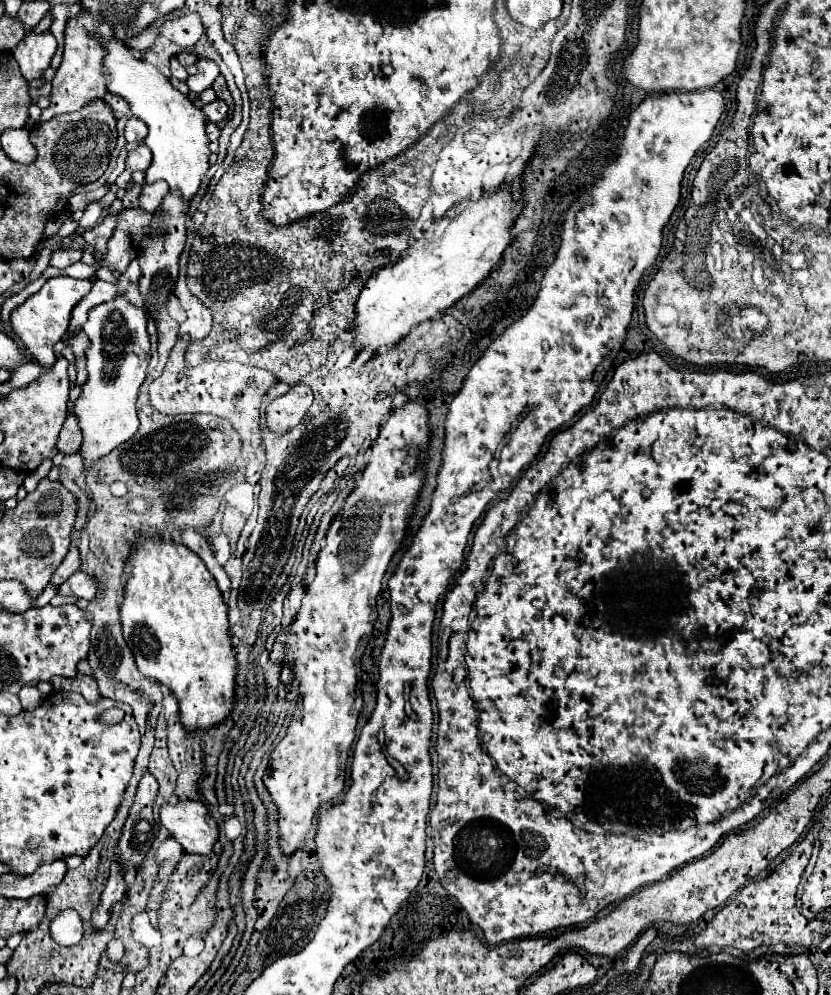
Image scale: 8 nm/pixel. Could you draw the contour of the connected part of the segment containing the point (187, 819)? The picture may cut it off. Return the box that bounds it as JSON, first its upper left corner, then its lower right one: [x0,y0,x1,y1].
[159,799,219,855]

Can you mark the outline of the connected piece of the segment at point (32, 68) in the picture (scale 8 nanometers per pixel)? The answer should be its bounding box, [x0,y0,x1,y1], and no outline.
[13,31,57,81]

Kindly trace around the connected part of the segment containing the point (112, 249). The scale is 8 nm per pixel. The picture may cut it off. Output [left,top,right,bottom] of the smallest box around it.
[99,209,151,273]

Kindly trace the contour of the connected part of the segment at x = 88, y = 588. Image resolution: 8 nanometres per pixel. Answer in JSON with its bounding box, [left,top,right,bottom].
[57,573,97,601]

